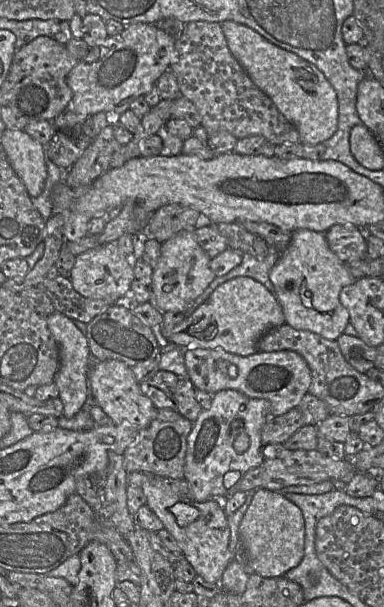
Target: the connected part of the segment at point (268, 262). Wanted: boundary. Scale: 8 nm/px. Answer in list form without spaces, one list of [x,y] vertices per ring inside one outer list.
[[[253,246],[249,250],[251,254],[245,253],[242,257],[242,262],[227,274],[216,277],[205,291],[199,295],[192,305],[184,312],[184,318],[190,316],[195,309],[201,305],[202,301],[209,297],[212,292],[222,283],[240,276],[250,277],[263,284],[273,295],[276,296],[276,291],[273,283],[269,278],[269,272],[278,262],[281,251],[276,247],[270,246],[270,254],[262,261],[255,257]]]

